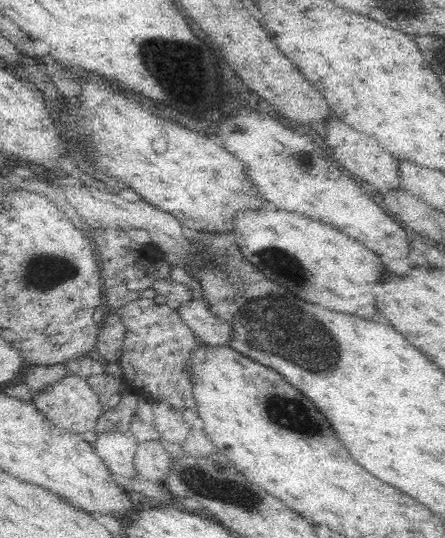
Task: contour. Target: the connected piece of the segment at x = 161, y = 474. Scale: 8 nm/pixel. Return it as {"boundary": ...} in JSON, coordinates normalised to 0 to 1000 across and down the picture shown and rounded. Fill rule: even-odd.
{"boundary":[[[335,818],[310,825],[301,844],[301,868],[310,887],[364,898],[384,874],[389,855],[357,818]]]}

